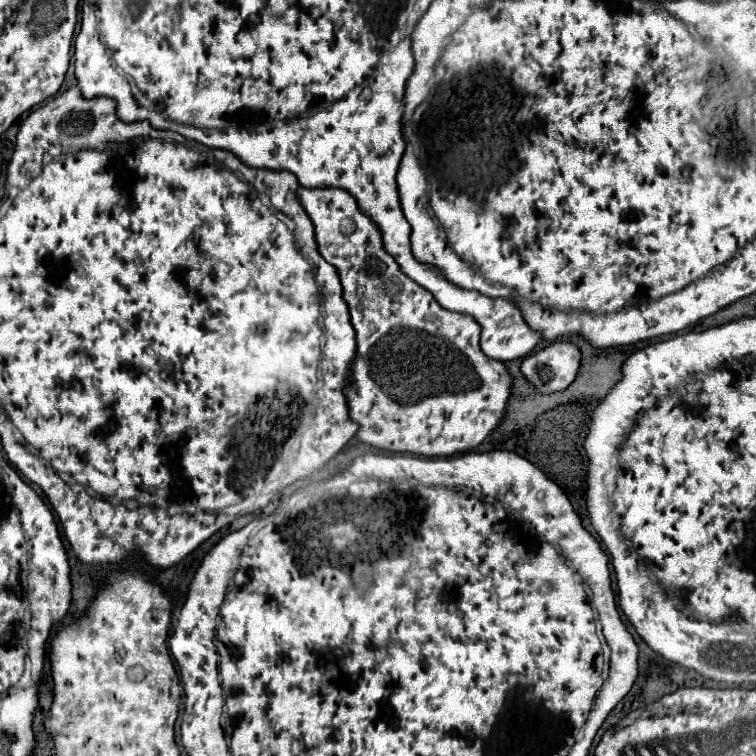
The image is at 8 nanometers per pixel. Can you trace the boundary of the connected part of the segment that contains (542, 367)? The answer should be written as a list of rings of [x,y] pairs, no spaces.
[[[554,341],[548,347],[524,357],[520,371],[540,393],[564,391],[576,377],[580,351],[568,341]]]

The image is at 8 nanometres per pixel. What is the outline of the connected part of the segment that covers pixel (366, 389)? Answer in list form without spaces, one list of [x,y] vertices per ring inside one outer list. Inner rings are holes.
[[[300,187],[298,197],[314,223],[322,257],[338,267],[344,301],[348,303],[356,331],[358,349],[352,367],[356,389],[354,383],[348,387],[350,417],[360,425],[356,437],[362,443],[370,443],[386,451],[408,451],[426,457],[454,455],[480,445],[504,417],[506,401],[510,397],[510,375],[504,363],[482,355],[478,345],[478,323],[474,323],[470,315],[446,311],[436,303],[430,291],[422,289],[400,271],[398,263],[394,263],[394,259],[384,251],[378,227],[362,215],[350,193],[342,189]]]

